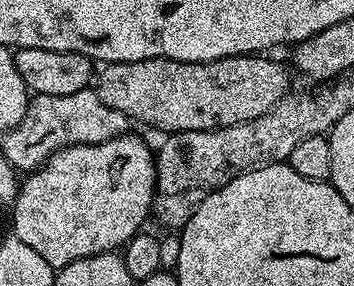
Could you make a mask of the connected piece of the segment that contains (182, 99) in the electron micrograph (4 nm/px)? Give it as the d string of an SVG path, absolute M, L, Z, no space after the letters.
M249 54L229 56L212 62L178 62L164 58L109 62L100 69L103 70L100 74L98 71L93 89L101 104L113 108L113 112L121 112L128 120L135 121L136 118L155 130L163 130L164 135L180 134L190 130L214 130L220 126L245 124L249 120L257 120L257 116L270 114L271 109L292 89L292 71L284 66L274 62L271 56Z

